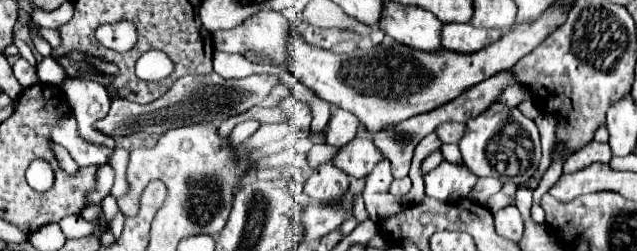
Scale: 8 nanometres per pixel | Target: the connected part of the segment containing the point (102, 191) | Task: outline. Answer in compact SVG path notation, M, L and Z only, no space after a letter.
M108 163L99 166L97 183L95 189L88 195L87 206L100 203L105 196L110 194L114 181L115 173L112 167Z

